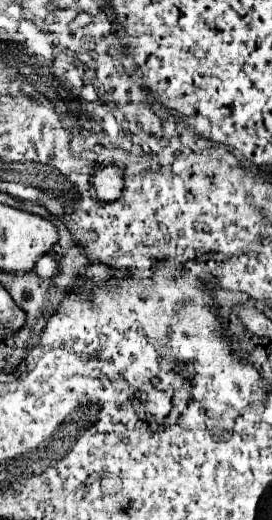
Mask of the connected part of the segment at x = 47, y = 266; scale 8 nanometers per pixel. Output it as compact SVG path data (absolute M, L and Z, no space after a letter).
M45 254L37 260L35 264L35 274L41 278L51 278L51 276L59 276L61 274L61 266L53 260L51 254Z

